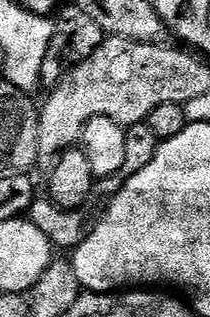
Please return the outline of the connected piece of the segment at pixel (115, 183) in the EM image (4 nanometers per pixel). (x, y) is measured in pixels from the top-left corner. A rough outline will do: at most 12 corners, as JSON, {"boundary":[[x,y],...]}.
{"boundary":[[146,122],[126,128],[124,165],[95,182],[89,205],[61,211],[35,198],[30,223],[55,248],[73,252],[109,204],[158,152]]}

